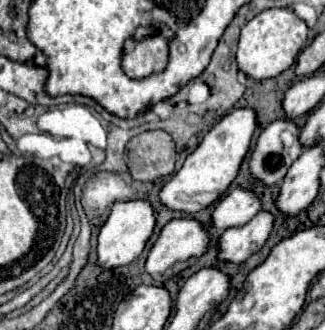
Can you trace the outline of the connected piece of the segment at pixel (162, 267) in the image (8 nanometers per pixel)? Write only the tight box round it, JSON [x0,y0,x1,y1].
[145,218,211,282]

